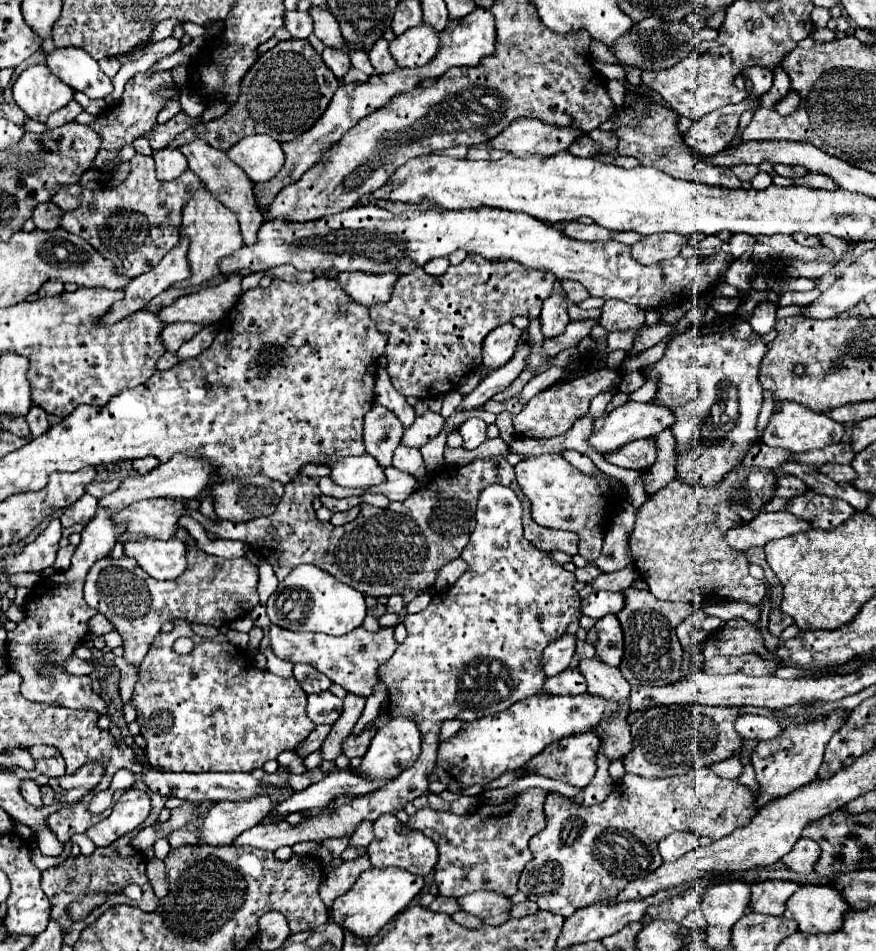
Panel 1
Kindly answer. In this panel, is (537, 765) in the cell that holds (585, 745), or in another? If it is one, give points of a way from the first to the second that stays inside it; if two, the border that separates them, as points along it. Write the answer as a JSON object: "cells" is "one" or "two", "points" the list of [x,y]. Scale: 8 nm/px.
{"cells":"one","points":[[560,755]]}

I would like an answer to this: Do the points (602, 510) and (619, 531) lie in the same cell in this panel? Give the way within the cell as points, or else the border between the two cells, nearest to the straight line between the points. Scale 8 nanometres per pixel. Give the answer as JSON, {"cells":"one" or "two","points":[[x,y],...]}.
{"cells":"two","points":[[593,562],[601,556],[604,538],[608,531],[608,526],[610,526],[612,516],[621,508],[625,499]]}

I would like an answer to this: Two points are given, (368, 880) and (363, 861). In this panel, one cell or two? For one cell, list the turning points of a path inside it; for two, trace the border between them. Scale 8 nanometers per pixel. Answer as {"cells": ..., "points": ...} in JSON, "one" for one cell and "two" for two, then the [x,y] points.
{"cells":"two","points":[[328,908],[331,908],[333,901],[337,897],[344,895],[351,889],[353,883],[357,881],[363,871],[367,871],[367,869],[372,867]]}

